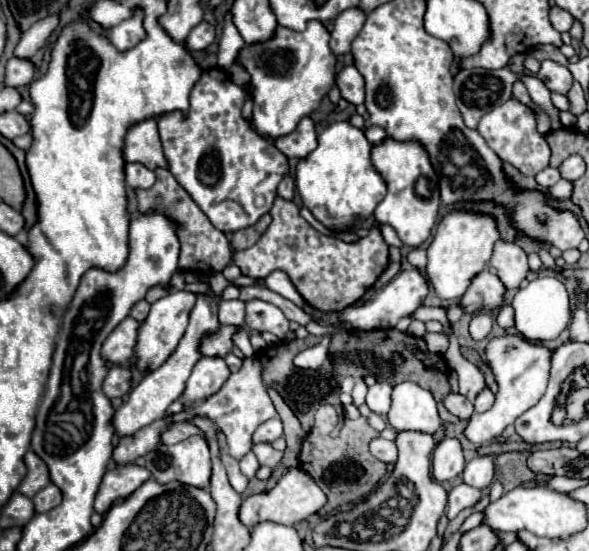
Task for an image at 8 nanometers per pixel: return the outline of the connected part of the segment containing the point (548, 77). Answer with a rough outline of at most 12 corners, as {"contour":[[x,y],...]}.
{"contour":[[543,61],[537,77],[563,95],[573,83],[569,69]]}

